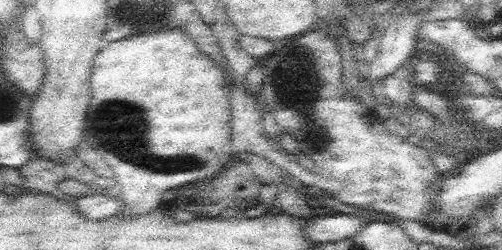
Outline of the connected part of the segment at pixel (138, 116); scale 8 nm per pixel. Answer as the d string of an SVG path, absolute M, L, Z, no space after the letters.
M181 28L159 29L159 33L141 32L139 35L134 34L126 37L121 41L110 43L105 49L102 49L95 58L90 79L91 102L87 110L87 119L85 125L84 138L89 139L91 147L107 160L107 163L113 167L116 173L118 196L122 201L122 208L119 214L137 217L145 215L150 211L160 208L164 199L169 197L175 189L181 185L192 184L193 181L203 181L211 179L218 173L227 168L230 162L234 161L234 153L237 152L232 142L232 87L227 81L225 70L217 65L213 58L209 57L204 51L199 49L197 42L193 37L187 35Z

